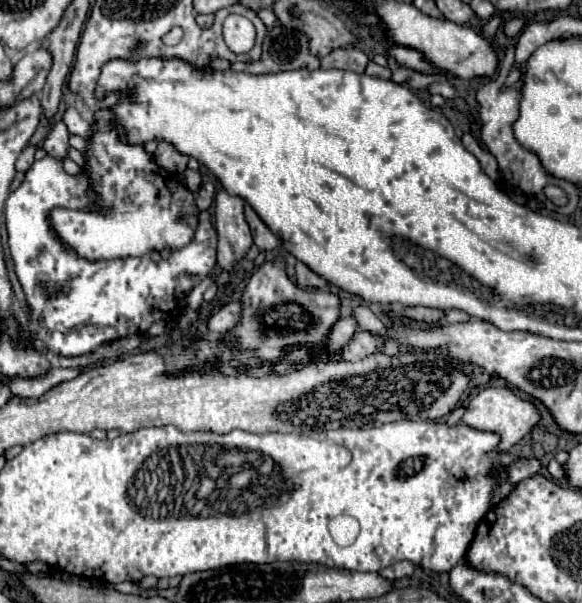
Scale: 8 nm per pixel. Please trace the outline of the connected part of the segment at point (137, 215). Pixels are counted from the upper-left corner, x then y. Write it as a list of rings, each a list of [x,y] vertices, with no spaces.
[[[99,109],[95,121],[95,135],[87,141],[87,175],[95,183],[99,207],[107,213],[51,211],[51,225],[59,231],[59,237],[85,259],[147,255],[151,249],[171,247],[171,241],[189,243],[195,233],[193,193],[181,183],[167,183],[153,155],[145,153],[141,145],[131,147],[123,143],[113,129],[113,113],[109,109]]]

